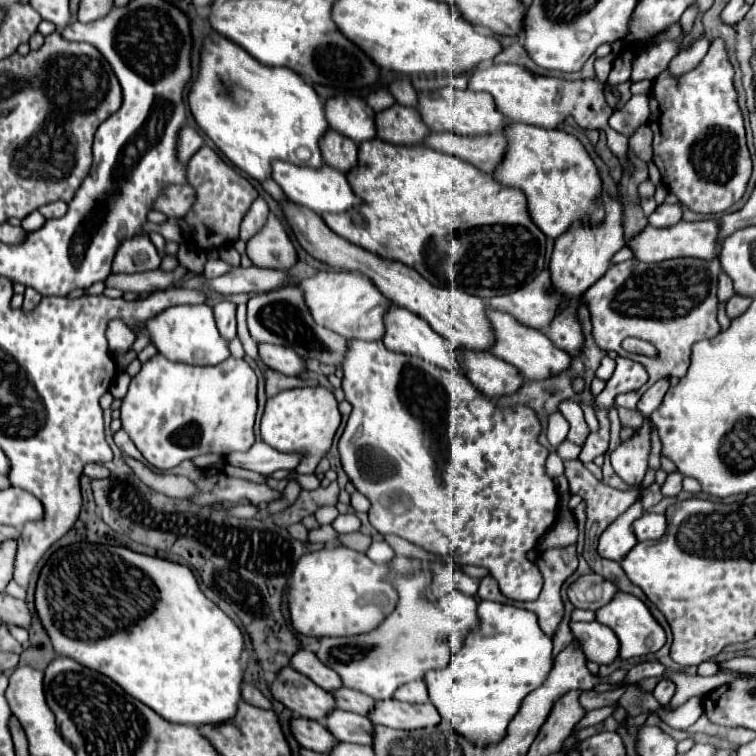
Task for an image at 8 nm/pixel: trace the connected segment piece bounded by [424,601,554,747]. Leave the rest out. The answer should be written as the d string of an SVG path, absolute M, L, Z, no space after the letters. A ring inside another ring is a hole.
M480 601L478 605L480 627L470 633L464 647L452 657L452 663L442 671L428 671L424 681L428 685L428 695L438 713L452 723L452 729L458 735L464 735L476 747L490 747L504 739L508 723L520 709L522 699L540 687L544 679L548 679L548 671L552 671L554 655L552 655L552 639L540 631L536 615L526 609L518 609L504 603Z

